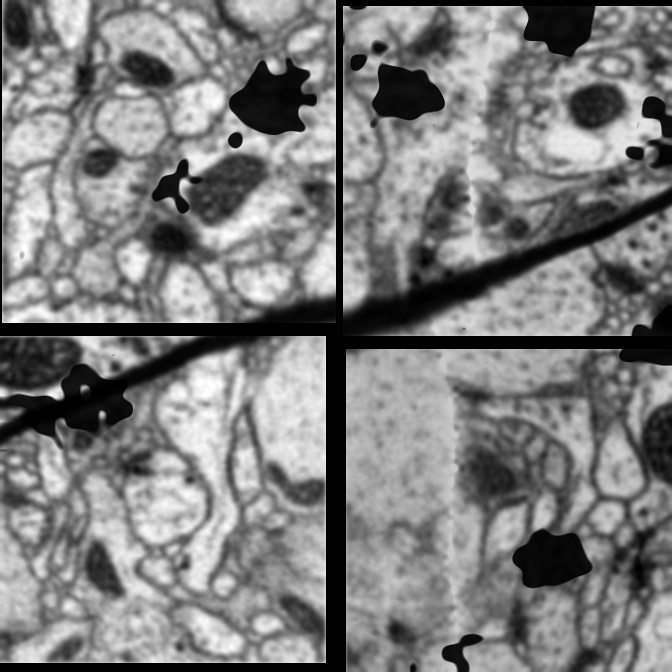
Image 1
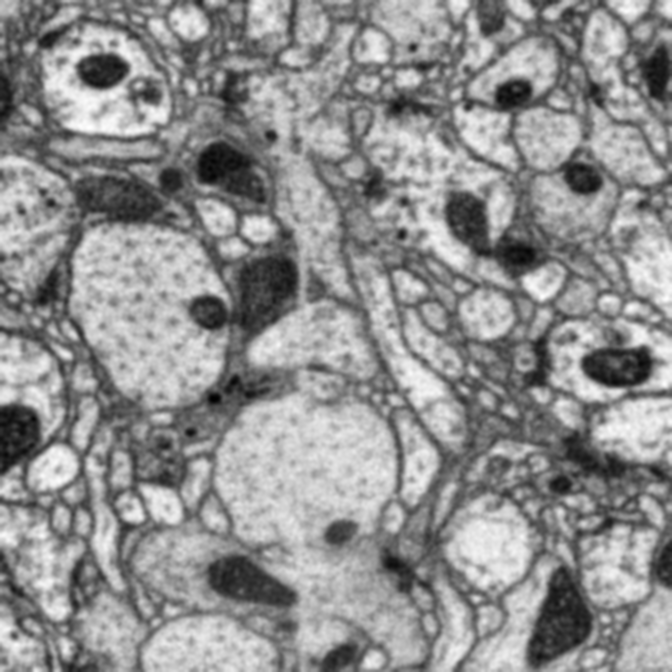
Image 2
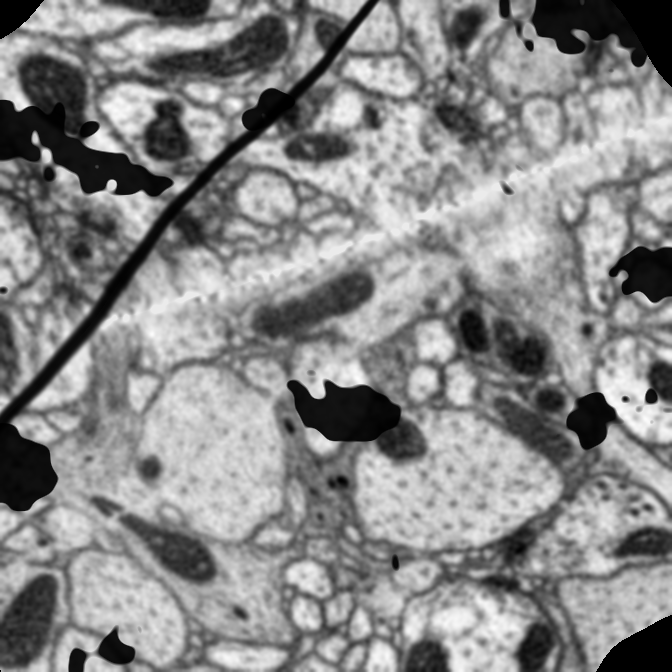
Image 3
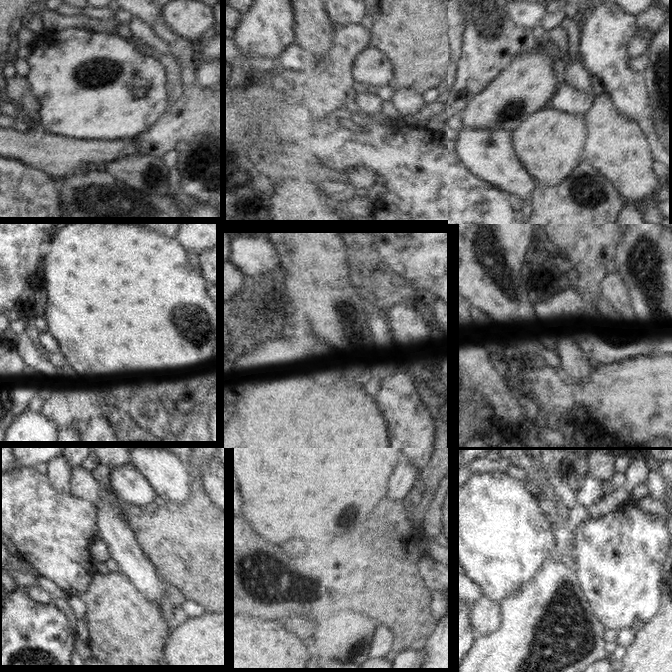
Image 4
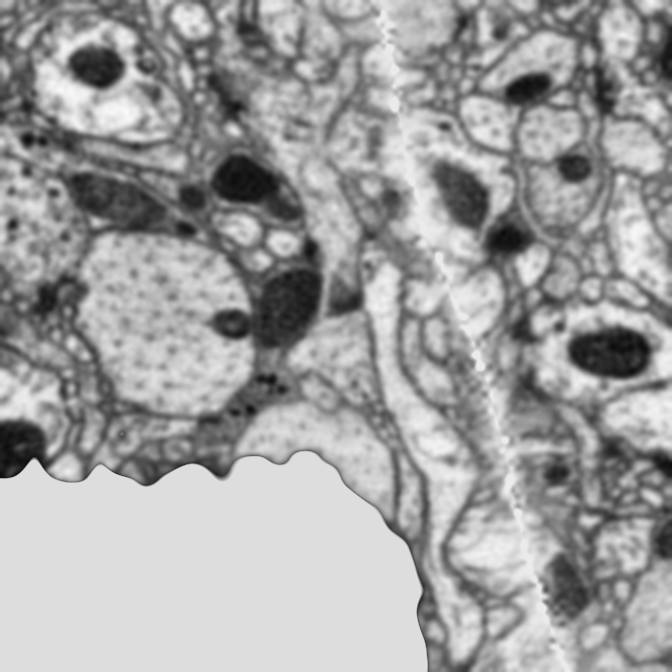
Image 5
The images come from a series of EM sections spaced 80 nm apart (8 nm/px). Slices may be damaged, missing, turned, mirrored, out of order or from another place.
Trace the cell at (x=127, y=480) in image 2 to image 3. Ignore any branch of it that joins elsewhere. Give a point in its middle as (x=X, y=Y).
(x=337, y=611)

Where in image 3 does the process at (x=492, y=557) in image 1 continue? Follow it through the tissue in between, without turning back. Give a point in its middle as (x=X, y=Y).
(x=308, y=577)

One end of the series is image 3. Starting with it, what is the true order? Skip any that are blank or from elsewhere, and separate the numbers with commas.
3, 4, 2, 5, 1

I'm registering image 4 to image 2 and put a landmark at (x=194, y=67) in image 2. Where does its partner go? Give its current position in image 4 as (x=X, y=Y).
(x=191, y=57)

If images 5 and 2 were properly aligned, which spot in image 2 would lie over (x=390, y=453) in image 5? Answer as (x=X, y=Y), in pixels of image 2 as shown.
(x=399, y=428)

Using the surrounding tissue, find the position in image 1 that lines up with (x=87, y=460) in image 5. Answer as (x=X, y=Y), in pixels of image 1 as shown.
(x=602, y=449)

